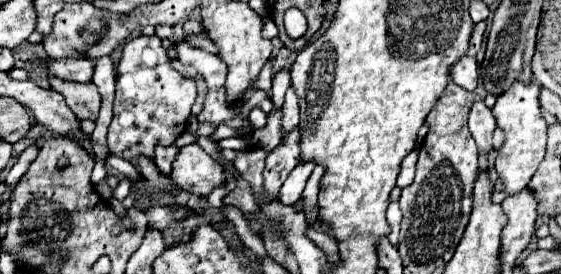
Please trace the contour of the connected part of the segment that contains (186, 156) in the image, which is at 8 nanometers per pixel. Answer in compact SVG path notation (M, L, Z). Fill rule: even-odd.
M199 144L181 148L177 160L173 162L171 178L181 190L187 190L197 198L207 198L213 188L227 182L223 166L213 160Z

